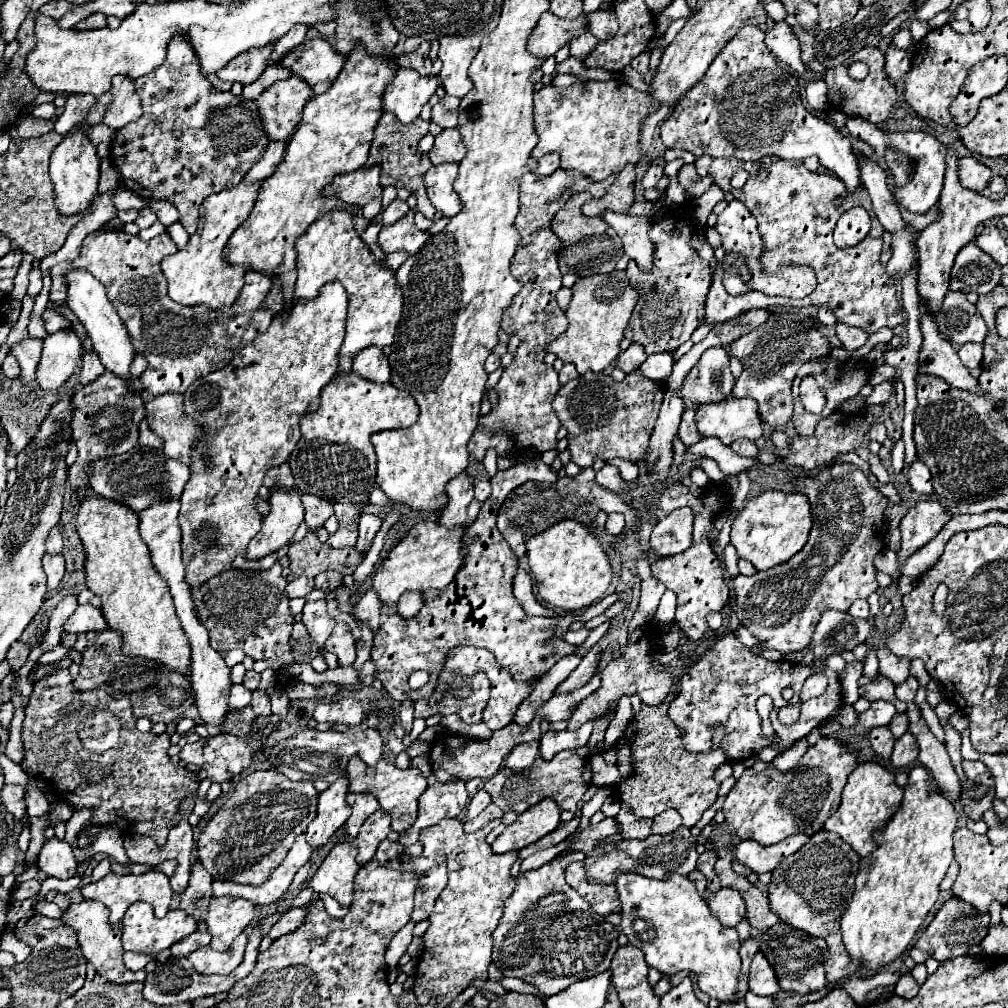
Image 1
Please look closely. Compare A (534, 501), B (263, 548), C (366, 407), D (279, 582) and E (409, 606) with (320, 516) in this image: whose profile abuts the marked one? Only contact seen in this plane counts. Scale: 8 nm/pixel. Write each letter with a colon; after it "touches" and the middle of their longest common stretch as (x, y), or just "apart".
A: apart
B: touches (303, 507)
C: touches (318, 496)
D: apart
E: apart

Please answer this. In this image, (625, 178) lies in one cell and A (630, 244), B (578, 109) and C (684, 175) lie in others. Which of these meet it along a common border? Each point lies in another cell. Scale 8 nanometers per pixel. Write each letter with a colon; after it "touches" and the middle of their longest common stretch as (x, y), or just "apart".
A: touches (613, 211)
B: touches (624, 165)
C: apart

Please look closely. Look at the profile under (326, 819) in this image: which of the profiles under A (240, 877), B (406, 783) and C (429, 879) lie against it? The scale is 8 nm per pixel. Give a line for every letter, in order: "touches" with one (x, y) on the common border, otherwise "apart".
A: touches (315, 813)
B: touches (348, 781)
C: apart

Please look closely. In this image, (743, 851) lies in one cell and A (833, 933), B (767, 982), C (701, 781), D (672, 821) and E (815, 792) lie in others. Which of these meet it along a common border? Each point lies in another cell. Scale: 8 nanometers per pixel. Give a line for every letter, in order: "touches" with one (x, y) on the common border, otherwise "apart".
A: touches (791, 854)
B: apart
C: apart
D: apart
E: touches (777, 842)

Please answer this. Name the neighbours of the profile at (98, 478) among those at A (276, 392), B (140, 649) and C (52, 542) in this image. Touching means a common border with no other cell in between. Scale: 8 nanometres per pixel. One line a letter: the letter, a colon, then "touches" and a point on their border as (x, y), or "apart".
A: touches (186, 483)
B: touches (118, 502)
C: apart

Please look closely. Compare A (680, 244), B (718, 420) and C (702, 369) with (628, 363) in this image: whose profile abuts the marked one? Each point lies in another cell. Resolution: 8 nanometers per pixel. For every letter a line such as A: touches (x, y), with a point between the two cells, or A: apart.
A: touches (642, 346)
B: apart
C: apart

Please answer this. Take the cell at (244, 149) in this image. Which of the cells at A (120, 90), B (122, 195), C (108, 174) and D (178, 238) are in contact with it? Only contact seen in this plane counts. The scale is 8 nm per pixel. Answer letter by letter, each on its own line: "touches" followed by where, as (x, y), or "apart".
A: touches (140, 106)
B: touches (134, 192)
C: touches (116, 170)
D: touches (184, 228)

